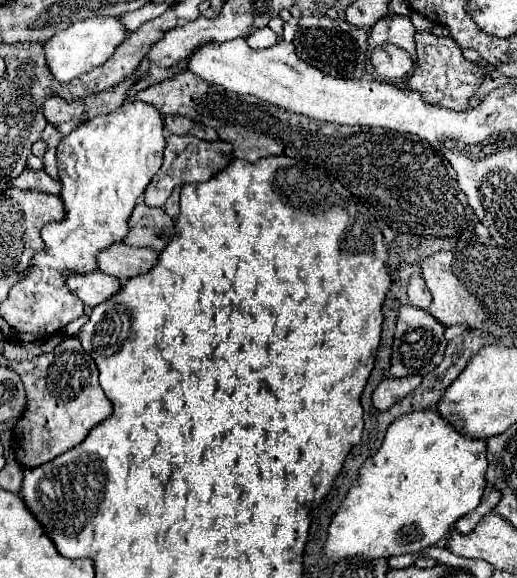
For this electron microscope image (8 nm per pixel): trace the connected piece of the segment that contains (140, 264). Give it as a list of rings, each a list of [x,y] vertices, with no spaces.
[[[112,244],[106,252],[98,254],[98,270],[120,278],[122,282],[142,276],[154,268],[160,252],[152,248],[136,248],[126,244]]]

